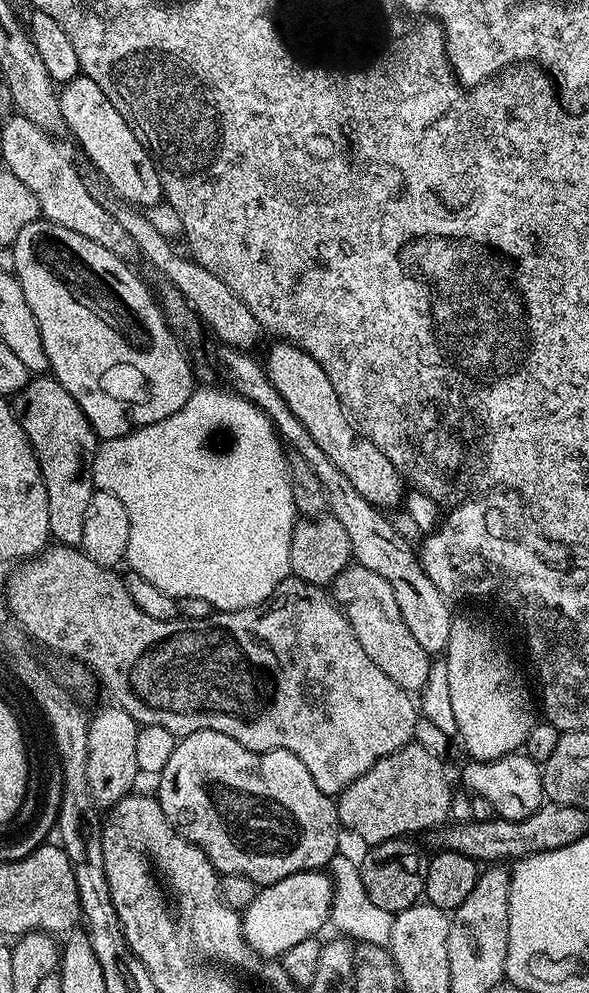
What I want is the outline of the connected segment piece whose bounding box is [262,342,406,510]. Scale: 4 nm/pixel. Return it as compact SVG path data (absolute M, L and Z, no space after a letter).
M276 342L268 352L268 361L264 360L262 365L274 390L278 390L294 418L306 426L310 438L318 442L326 458L330 458L330 462L334 462L334 466L350 478L354 490L358 490L358 494L362 494L362 498L375 508L399 509L406 495L406 484L400 471L348 419L348 413L340 407L338 394L334 394L334 386L330 386L330 378L326 378L322 366L318 366L318 362L314 362L314 358L310 358L299 346L287 342Z

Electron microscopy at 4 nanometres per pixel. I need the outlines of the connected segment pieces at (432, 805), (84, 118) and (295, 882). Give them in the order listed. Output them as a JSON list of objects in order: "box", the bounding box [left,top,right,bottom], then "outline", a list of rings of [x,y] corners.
[{"box":[336,742,454,846],"outline":[[[413,742],[374,762],[374,766],[336,800],[341,825],[347,831],[349,828],[357,832],[368,846],[416,834],[412,832],[428,832],[439,824],[447,825],[454,787],[444,773],[442,761],[439,755]]]},{"box":[59,75,164,210],"outline":[[[79,75],[59,89],[62,118],[70,136],[80,143],[88,160],[104,175],[104,180],[113,188],[115,195],[141,210],[148,209],[164,200],[162,182],[158,178],[156,161],[152,153],[134,138],[134,130],[126,126],[126,118],[114,110],[114,102],[102,94],[98,82],[86,75]]]},{"box":[242,870,332,957],"outline":[[[324,870],[290,874],[290,878],[261,887],[254,902],[242,912],[246,942],[262,957],[283,957],[290,946],[316,936],[319,928],[329,923],[332,890],[332,877]]]}]

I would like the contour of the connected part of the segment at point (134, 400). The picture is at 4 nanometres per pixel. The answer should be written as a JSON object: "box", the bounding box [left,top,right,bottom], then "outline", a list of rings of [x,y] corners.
{"box":[10,219,194,441],"outline":[[[46,219],[30,222],[30,226],[25,226],[22,234],[10,246],[12,252],[12,264],[16,280],[22,286],[22,294],[26,294],[26,303],[30,310],[34,310],[34,318],[38,322],[38,330],[42,334],[42,346],[46,346],[46,358],[51,375],[56,377],[56,381],[78,402],[82,414],[90,422],[90,426],[96,432],[101,441],[113,440],[119,436],[125,436],[134,431],[154,422],[162,422],[162,418],[170,418],[182,406],[186,406],[186,398],[194,391],[192,384],[192,364],[188,361],[188,356],[184,353],[185,345],[181,343],[172,327],[164,320],[164,313],[160,311],[160,306],[154,292],[151,292],[134,273],[131,272],[129,261],[123,260],[120,256],[115,256],[106,246],[98,246],[98,242],[90,242],[82,234],[74,234],[74,230],[66,230],[66,226],[58,226],[54,222]]]}

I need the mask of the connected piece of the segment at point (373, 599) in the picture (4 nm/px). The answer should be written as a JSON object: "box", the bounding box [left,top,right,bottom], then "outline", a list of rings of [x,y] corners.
{"box":[330,562,434,694],"outline":[[[353,562],[332,581],[330,596],[346,614],[354,634],[358,634],[362,650],[366,650],[367,656],[374,661],[374,666],[378,666],[378,670],[382,670],[386,678],[398,682],[402,690],[410,694],[420,694],[434,669],[434,660],[410,634],[390,582],[366,566]]]}

